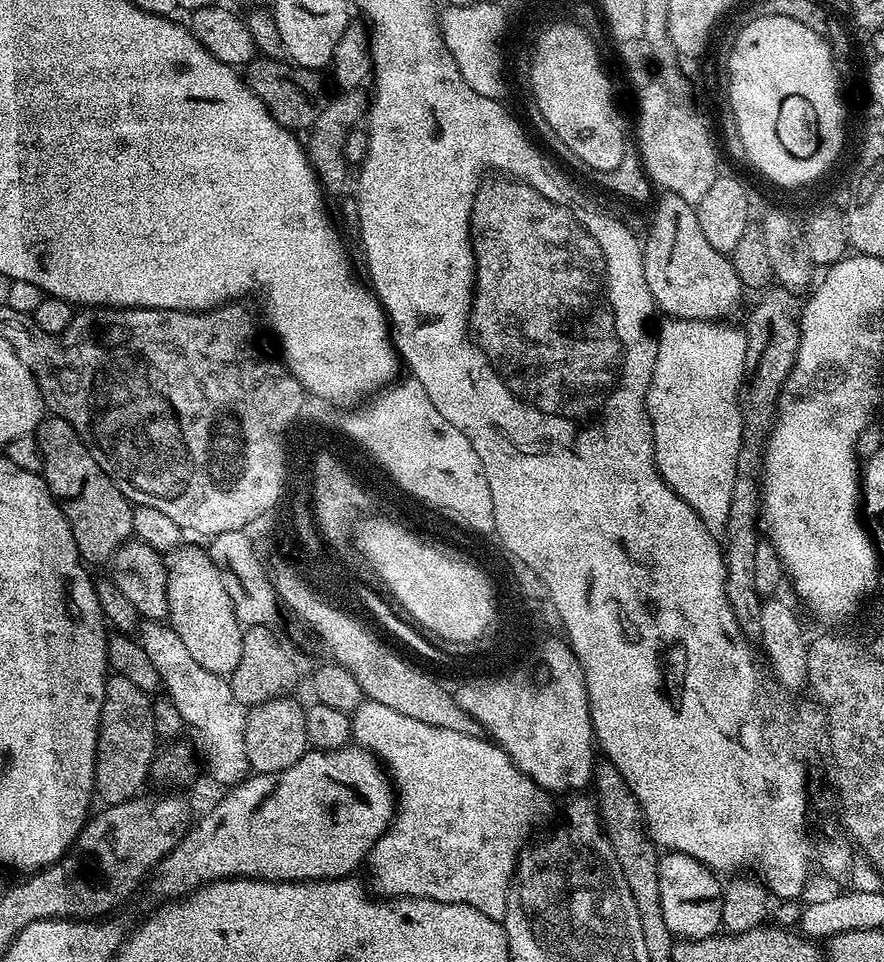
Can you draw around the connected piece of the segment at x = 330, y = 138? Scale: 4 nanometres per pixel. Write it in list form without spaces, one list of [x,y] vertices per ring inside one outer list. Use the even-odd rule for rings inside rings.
[[[347,89],[337,93],[336,98],[331,97],[313,126],[308,130],[308,140],[305,141],[305,152],[308,161],[311,162],[312,169],[316,172],[317,179],[320,181],[321,189],[327,197],[349,195],[350,182],[348,171],[350,165],[345,158],[345,142],[348,133],[359,127],[367,117],[367,111],[370,107],[369,97],[361,89]]]

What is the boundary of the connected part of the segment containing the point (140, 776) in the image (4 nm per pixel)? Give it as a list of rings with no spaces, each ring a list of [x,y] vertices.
[[[109,675],[96,743],[95,795],[99,799],[101,796],[105,805],[124,804],[145,791],[144,783],[149,782],[153,760],[158,756],[153,701],[153,697],[134,686],[130,678]]]

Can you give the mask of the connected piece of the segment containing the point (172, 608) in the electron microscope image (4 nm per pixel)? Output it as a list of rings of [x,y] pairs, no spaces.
[[[180,546],[167,557],[168,618],[167,623],[176,631],[178,638],[190,650],[190,658],[198,662],[210,674],[228,678],[242,659],[245,629],[234,614],[230,594],[226,594],[226,582],[214,566],[203,547]]]

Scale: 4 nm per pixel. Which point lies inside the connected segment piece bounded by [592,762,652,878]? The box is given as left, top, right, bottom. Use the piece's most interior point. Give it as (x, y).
(620, 815)

